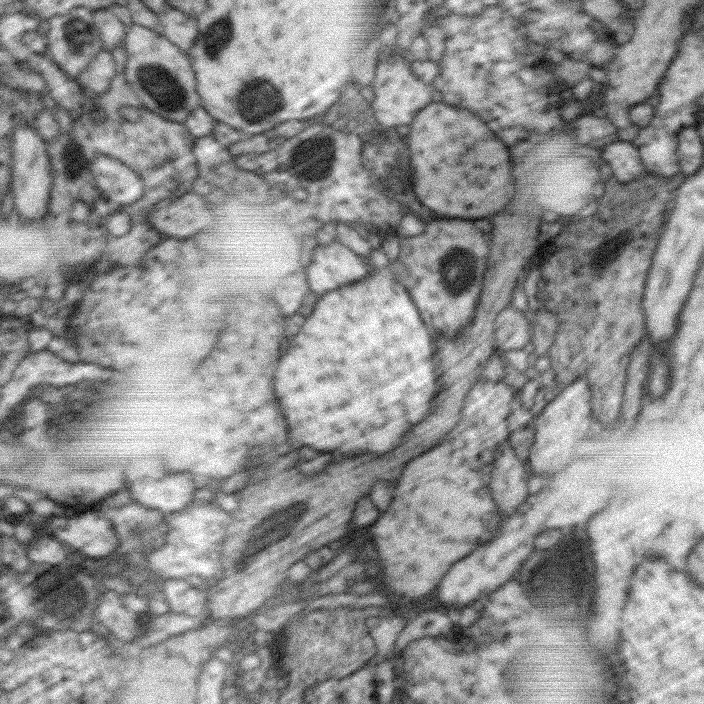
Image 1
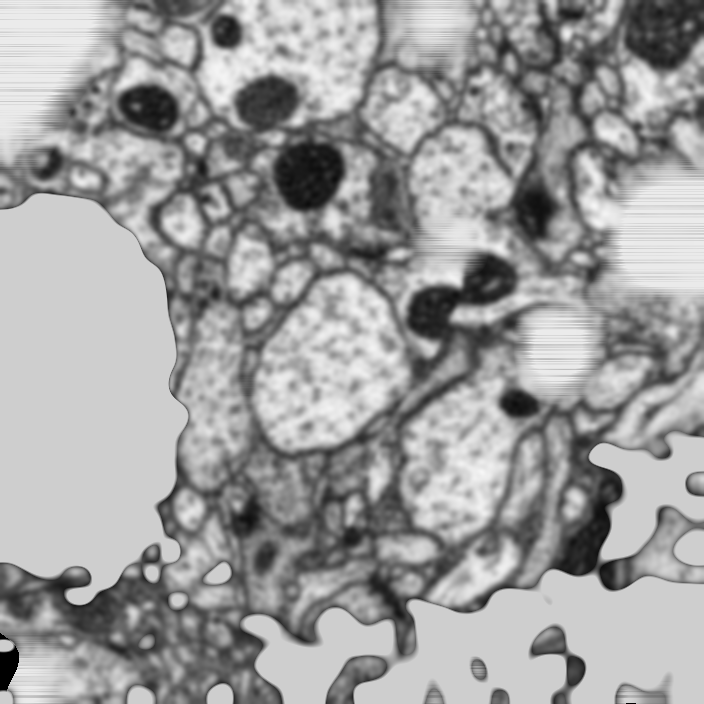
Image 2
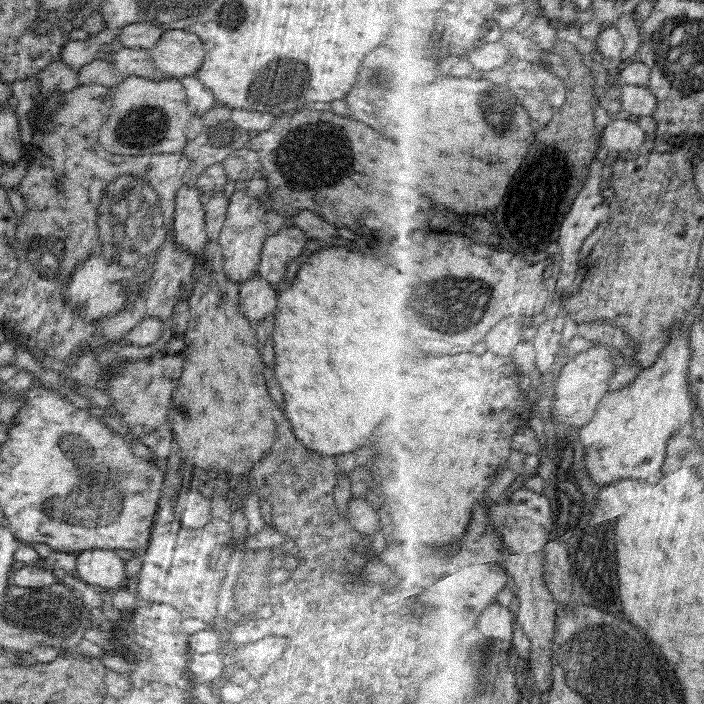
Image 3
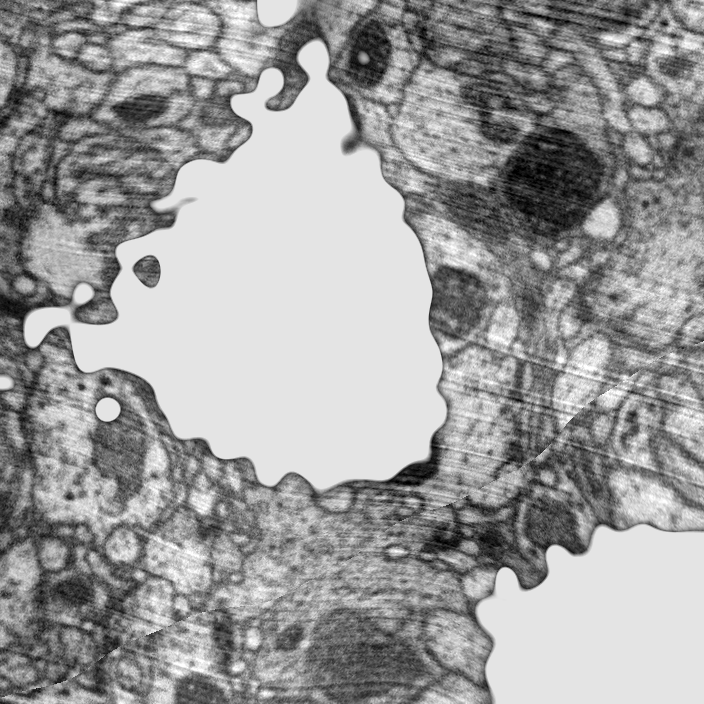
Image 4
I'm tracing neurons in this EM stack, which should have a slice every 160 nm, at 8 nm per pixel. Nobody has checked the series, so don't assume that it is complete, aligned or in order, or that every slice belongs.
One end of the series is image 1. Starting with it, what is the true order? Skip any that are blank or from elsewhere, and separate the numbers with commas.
1, 2, 3, 4

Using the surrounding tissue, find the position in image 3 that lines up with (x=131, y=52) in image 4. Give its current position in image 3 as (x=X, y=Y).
(x=133, y=75)

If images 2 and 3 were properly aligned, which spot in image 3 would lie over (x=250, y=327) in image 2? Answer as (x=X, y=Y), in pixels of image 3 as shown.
(x=248, y=320)

